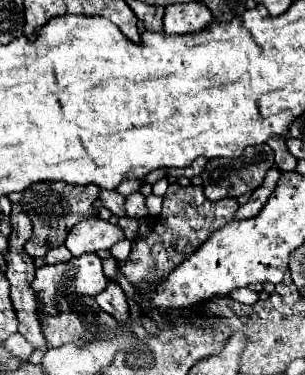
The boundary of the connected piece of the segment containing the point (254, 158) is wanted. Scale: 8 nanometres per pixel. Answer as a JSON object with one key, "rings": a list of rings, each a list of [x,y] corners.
{"rings":[[[269,144],[249,146],[243,152],[243,156],[239,156],[237,160],[233,160],[233,158],[209,160],[203,174],[201,174],[203,192],[205,192],[207,200],[211,200],[211,202],[217,202],[217,200],[223,200],[223,198],[239,198],[239,196],[259,188],[269,168],[273,168],[273,150],[271,150]]]}

